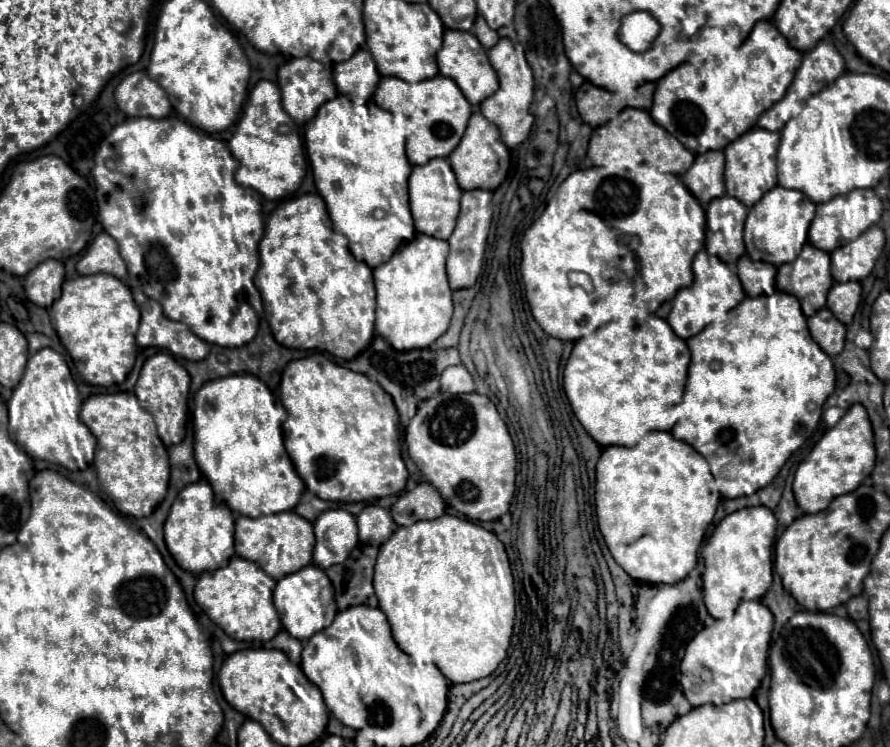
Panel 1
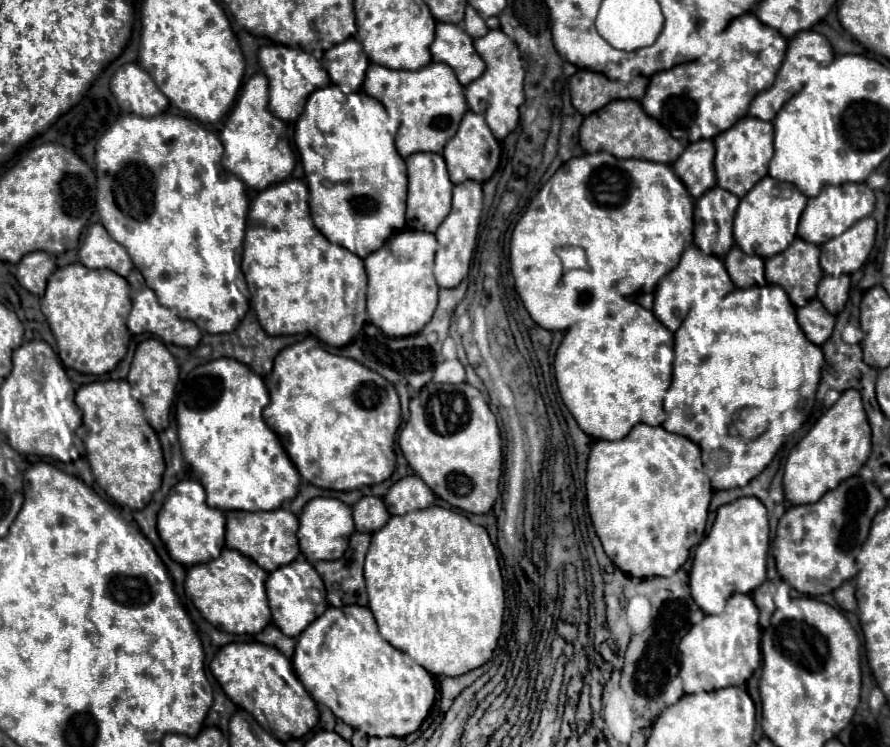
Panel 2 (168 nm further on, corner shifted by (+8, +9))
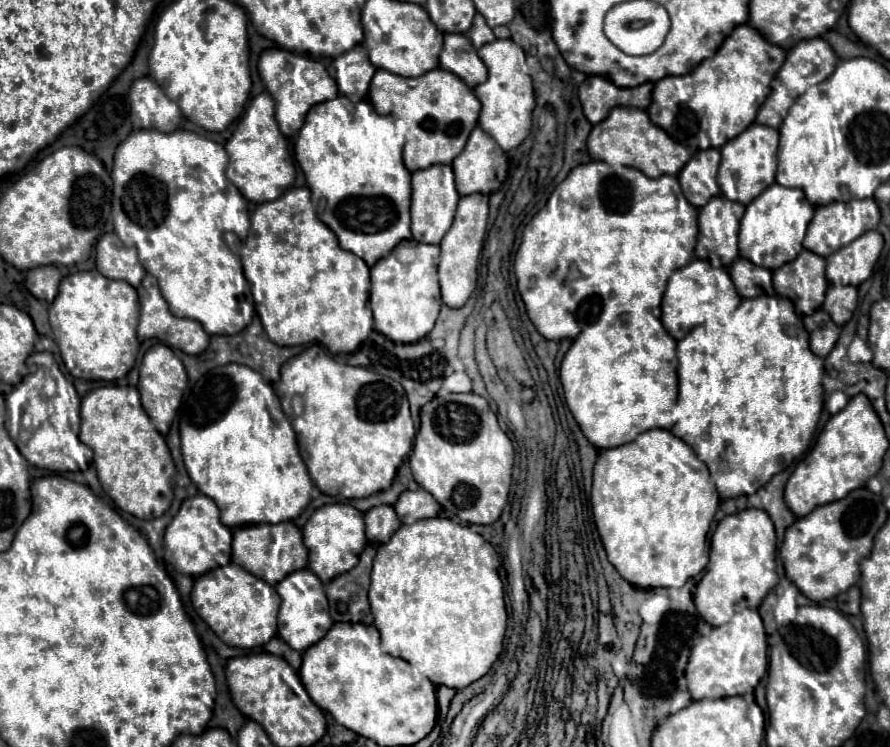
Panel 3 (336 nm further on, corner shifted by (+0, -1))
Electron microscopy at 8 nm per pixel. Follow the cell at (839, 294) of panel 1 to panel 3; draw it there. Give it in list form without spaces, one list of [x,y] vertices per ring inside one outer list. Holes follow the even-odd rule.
[[[831,285],[825,295],[823,309],[837,325],[845,325],[857,307],[857,287],[835,287]]]

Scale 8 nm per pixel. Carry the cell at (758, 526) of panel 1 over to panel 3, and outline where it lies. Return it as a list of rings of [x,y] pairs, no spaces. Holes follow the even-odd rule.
[[[745,509],[735,515],[727,515],[719,521],[711,545],[709,565],[695,591],[695,607],[699,615],[713,627],[719,627],[731,619],[737,605],[741,609],[757,609],[763,597],[777,585],[775,571],[777,537],[769,515],[761,509]]]

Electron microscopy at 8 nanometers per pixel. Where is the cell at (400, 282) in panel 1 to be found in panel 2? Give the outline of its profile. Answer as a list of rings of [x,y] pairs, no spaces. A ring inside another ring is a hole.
[[[403,229],[365,259],[368,322],[377,325],[387,337],[415,335],[431,321],[439,293],[433,275],[435,251],[437,239],[433,233]]]

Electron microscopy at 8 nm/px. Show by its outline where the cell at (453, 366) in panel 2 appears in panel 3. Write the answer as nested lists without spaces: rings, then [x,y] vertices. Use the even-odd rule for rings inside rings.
[[[453,373],[443,381],[443,389],[451,393],[469,393],[471,391],[471,379],[467,373]]]

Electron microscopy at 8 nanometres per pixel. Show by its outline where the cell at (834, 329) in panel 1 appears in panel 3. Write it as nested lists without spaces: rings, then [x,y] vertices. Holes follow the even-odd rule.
[[[823,309],[815,311],[809,317],[803,317],[803,323],[805,323],[805,329],[809,331],[811,351],[819,357],[827,357],[839,339],[841,327],[835,325]]]

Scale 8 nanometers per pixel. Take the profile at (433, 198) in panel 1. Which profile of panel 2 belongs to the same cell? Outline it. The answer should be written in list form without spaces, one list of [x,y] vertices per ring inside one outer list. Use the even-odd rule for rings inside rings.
[[[415,153],[407,157],[407,177],[409,177],[409,193],[407,193],[409,225],[413,229],[433,233],[451,211],[453,183],[449,181],[445,161],[437,153]]]

